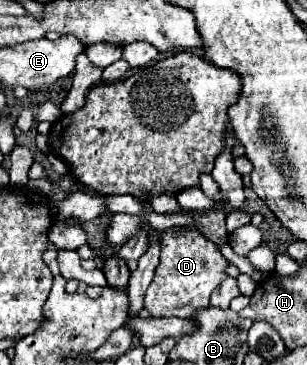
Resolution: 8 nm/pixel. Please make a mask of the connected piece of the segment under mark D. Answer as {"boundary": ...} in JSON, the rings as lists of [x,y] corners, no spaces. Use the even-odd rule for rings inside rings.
{"boundary":[[[169,227],[159,233],[161,261],[145,295],[145,309],[151,317],[193,317],[197,311],[209,307],[211,293],[225,281],[229,261],[221,255],[217,245],[193,227]]]}

